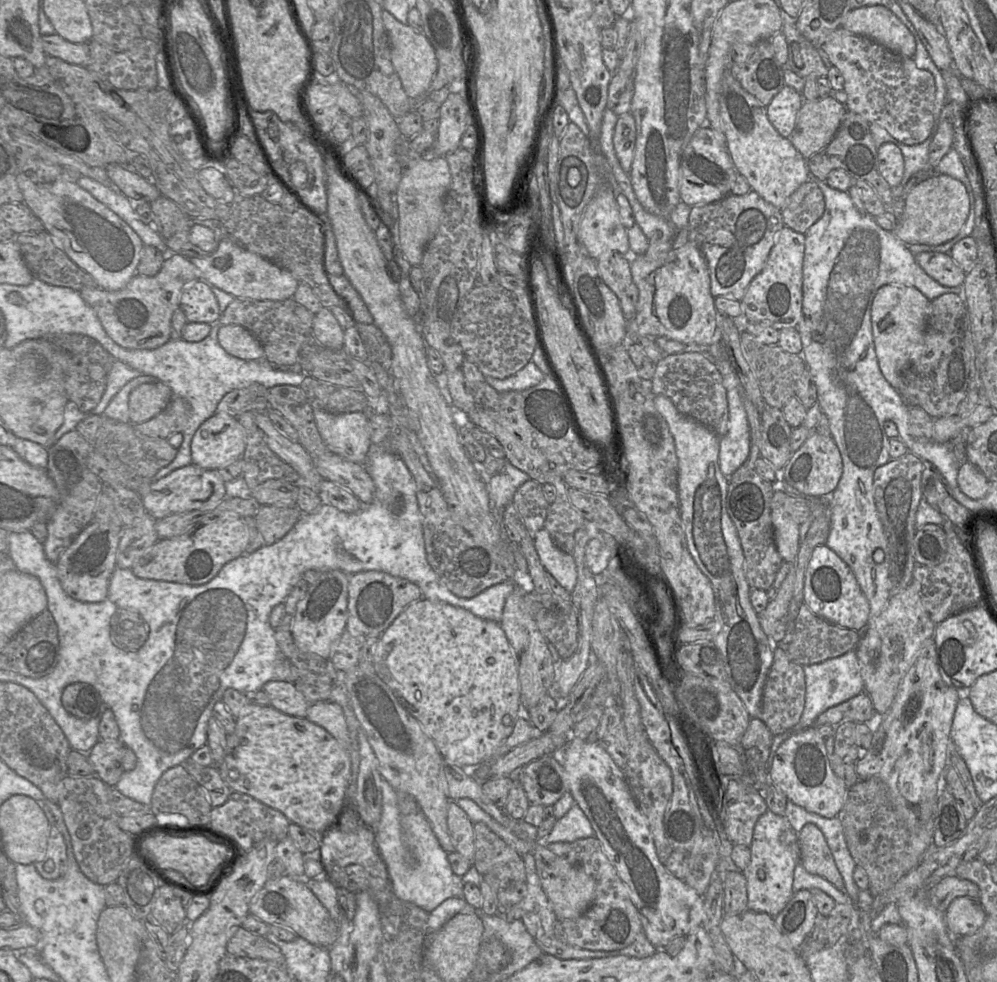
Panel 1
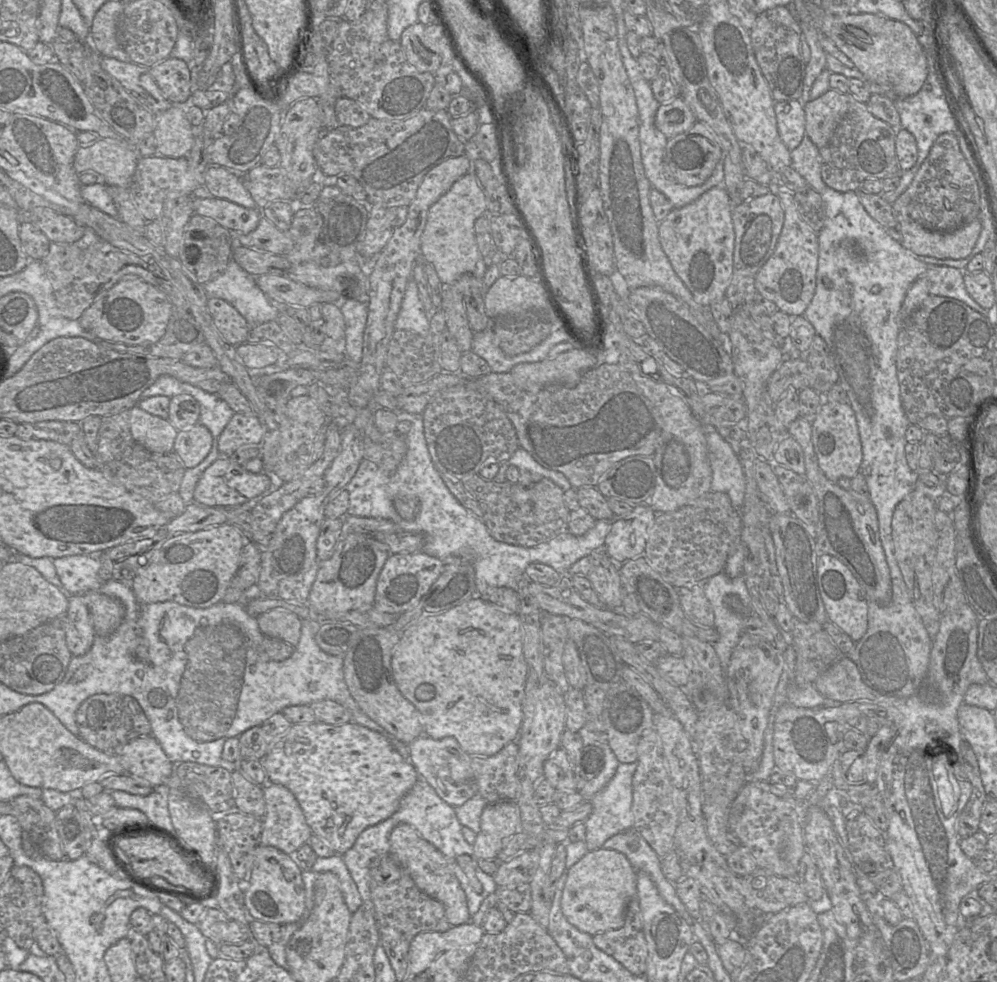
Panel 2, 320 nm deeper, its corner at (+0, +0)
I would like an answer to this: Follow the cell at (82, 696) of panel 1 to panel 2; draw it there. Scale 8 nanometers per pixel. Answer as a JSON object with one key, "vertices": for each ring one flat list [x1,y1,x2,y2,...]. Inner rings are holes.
{"vertices":[[100,693,86,698,76,711,79,737,103,752,117,755,131,739,139,736,133,731,131,712,123,701,124,696]]}

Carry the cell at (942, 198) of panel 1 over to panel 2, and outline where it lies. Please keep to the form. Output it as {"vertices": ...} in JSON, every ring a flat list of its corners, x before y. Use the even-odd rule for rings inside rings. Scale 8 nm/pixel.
{"vertices":[[981,221,971,223,949,232,928,230,910,222,898,222,901,244,918,256,937,259,964,259,972,252,981,232]]}

